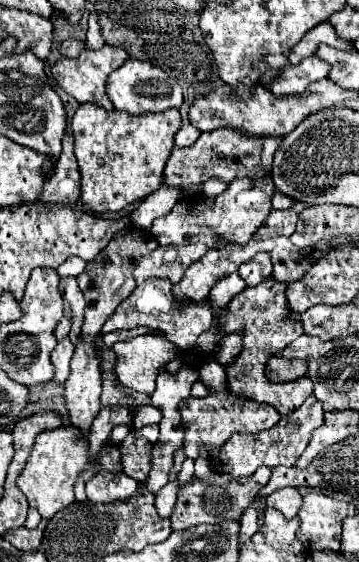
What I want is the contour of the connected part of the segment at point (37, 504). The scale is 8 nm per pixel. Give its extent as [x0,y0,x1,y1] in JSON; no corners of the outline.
[17,424,123,518]

